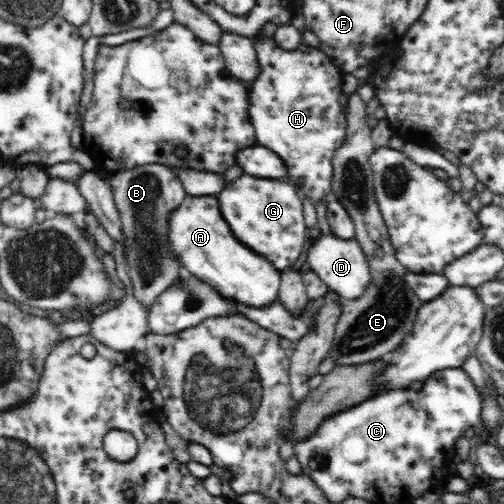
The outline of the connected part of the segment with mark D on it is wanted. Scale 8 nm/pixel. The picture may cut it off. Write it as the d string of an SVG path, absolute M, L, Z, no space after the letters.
M332 234L320 235L308 249L307 261L311 271L315 272L331 290L336 291L343 300L360 298L371 281L369 264L358 241L344 240Z

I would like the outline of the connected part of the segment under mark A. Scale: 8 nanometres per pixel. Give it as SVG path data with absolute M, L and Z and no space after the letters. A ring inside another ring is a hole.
M186 195L182 204L171 212L167 222L167 241L182 268L187 268L196 278L207 282L226 298L240 302L241 305L253 308L272 306L279 300L278 291L281 283L281 273L274 268L267 258L244 246L232 232L224 220L220 205L215 195L192 196Z

